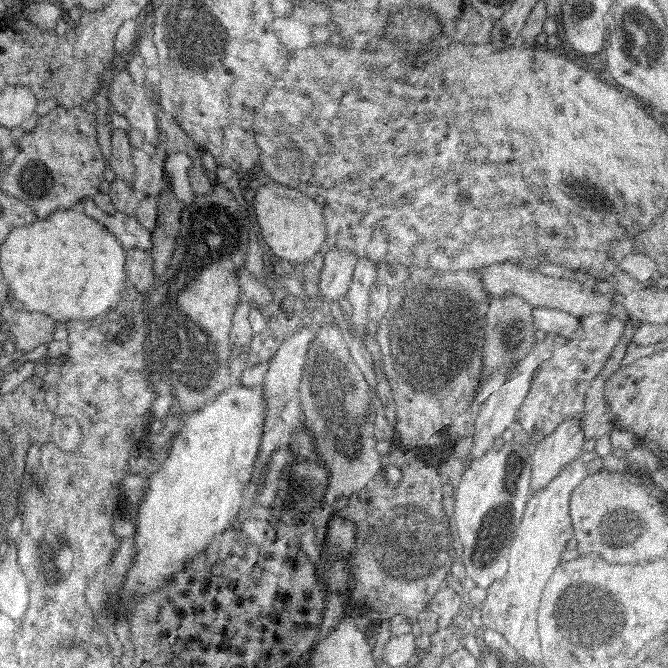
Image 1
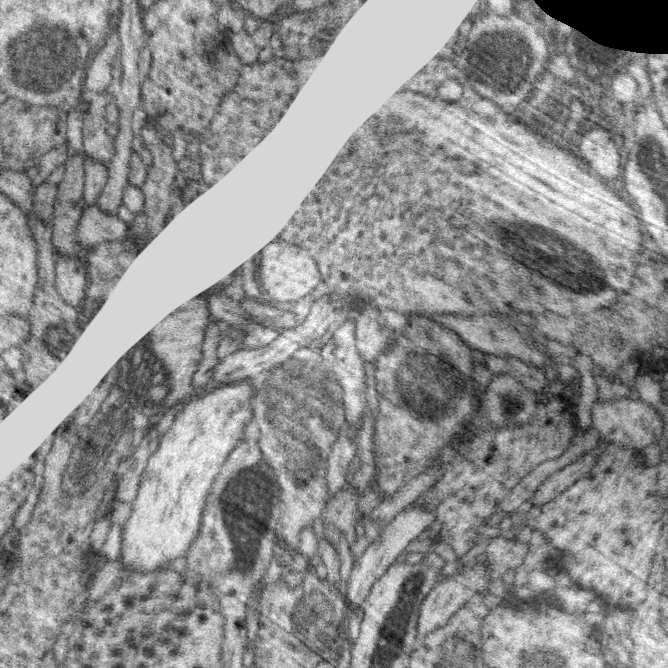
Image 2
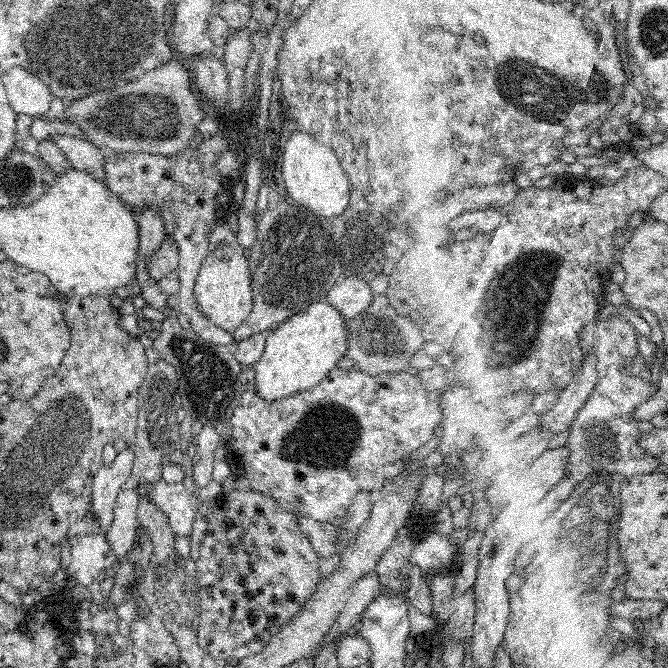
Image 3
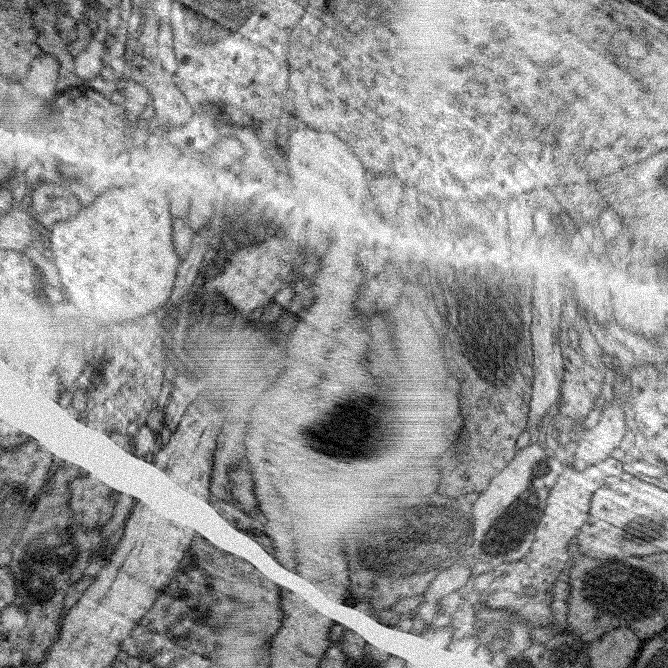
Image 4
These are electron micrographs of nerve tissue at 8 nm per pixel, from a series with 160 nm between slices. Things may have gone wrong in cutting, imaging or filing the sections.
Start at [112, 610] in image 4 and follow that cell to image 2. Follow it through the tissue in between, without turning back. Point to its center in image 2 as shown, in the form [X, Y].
[175, 482]

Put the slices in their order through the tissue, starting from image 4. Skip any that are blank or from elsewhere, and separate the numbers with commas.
4, 1, 2, 3

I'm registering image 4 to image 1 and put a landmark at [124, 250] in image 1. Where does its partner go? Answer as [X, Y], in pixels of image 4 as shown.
[165, 233]

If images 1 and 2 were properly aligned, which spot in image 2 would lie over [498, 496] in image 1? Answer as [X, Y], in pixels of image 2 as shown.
[401, 597]

